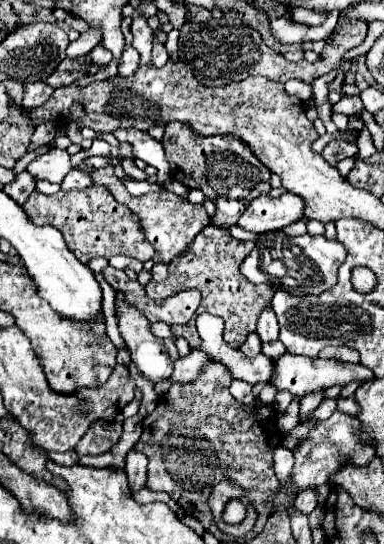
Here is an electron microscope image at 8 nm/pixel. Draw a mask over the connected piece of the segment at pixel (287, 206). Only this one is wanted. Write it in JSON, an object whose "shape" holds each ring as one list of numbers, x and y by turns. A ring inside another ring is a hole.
{"shape":[[283,193,281,197,261,195,249,203,239,217,239,227,255,233,279,231,285,225,305,219,305,201,295,193]]}

